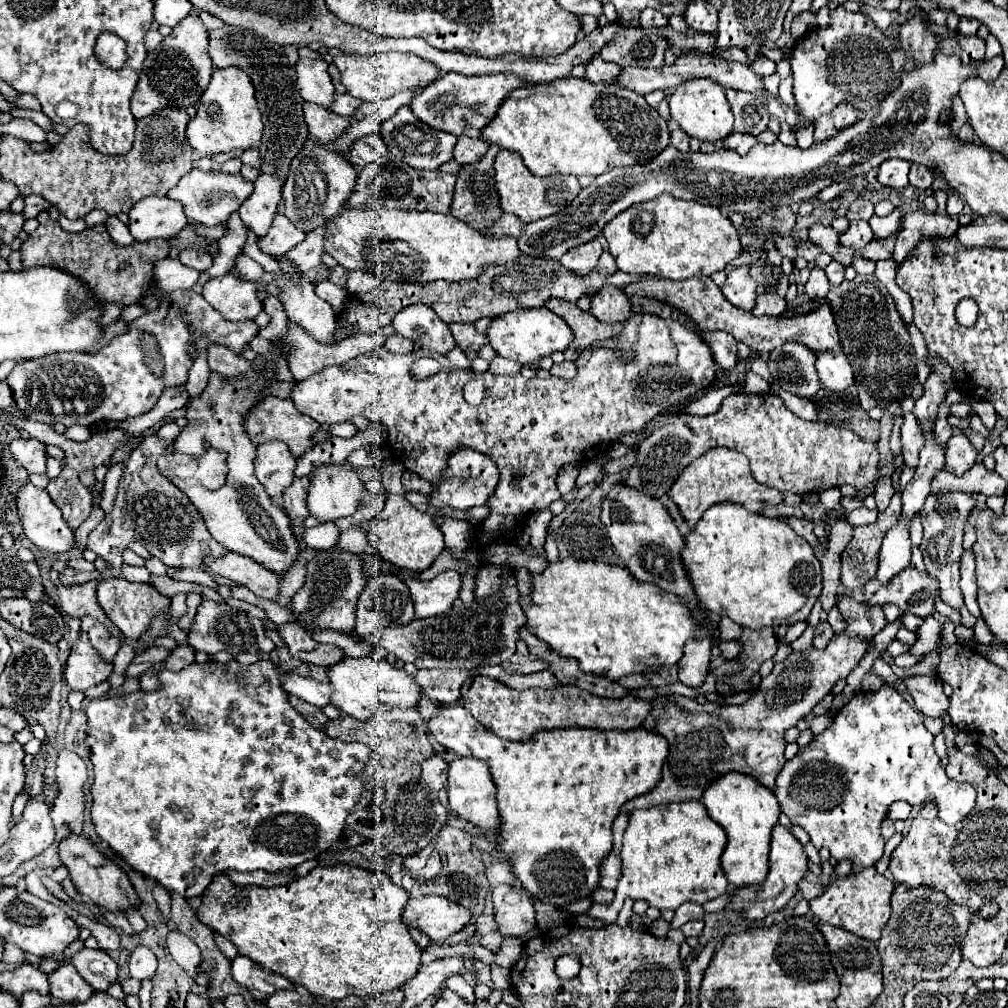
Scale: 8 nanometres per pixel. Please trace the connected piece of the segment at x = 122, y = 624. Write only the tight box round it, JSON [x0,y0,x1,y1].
[97,578,169,642]

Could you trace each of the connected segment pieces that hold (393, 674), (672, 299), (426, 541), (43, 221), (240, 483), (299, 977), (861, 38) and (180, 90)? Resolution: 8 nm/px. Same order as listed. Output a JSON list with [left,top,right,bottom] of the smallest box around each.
[[329,656,423,720],[623,276,841,352],[366,462,443,572],[21,210,169,304],[171,362,301,574],[195,864,471,1000],[791,6,985,122],[131,14,213,118]]

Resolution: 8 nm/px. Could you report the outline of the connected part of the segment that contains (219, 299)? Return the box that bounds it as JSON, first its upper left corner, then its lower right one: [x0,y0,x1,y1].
[201,274,263,322]

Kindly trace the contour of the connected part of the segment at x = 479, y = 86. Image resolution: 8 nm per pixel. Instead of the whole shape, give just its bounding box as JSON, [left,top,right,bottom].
[411,72,527,138]

